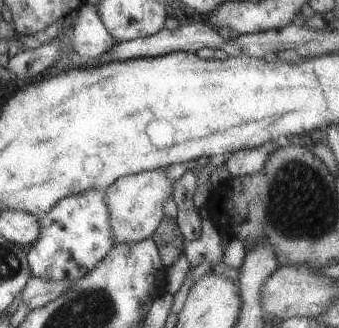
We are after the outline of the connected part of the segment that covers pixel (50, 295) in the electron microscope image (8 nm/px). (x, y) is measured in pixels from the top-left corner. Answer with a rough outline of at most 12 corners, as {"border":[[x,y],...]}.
{"border":[[33,276],[20,303],[30,310],[44,307],[65,292],[73,280]]}

